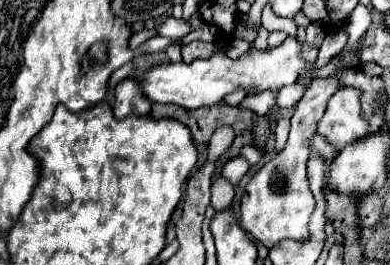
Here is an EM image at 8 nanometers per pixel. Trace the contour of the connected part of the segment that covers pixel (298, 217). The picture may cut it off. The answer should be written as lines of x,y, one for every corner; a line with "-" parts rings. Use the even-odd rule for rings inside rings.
341,71
331,77
311,81
305,97
297,103
295,113
291,117
291,133
289,133
289,141
285,149
279,151
269,163
265,163
247,185
247,193
241,201
241,227
253,239
257,239
269,249
277,245
281,239
303,241
309,237
307,223
315,209
315,199
307,181
309,143
315,137
317,123
323,117
329,97
339,89
337,85
339,77
341,77

